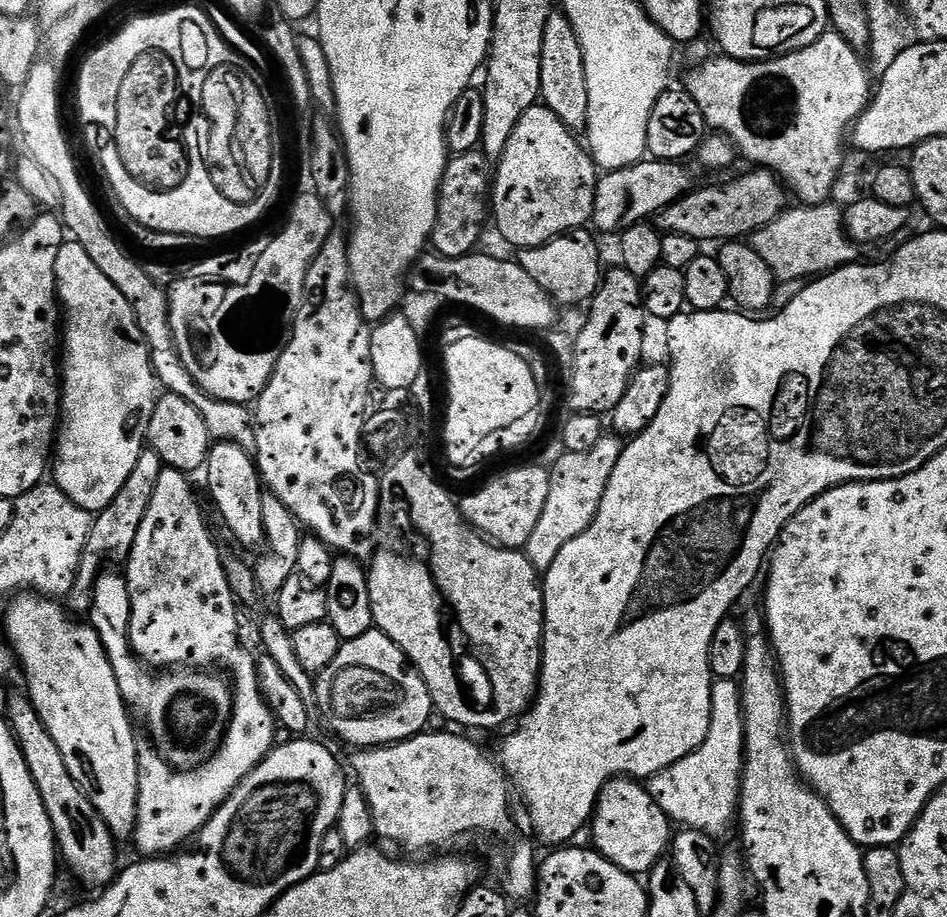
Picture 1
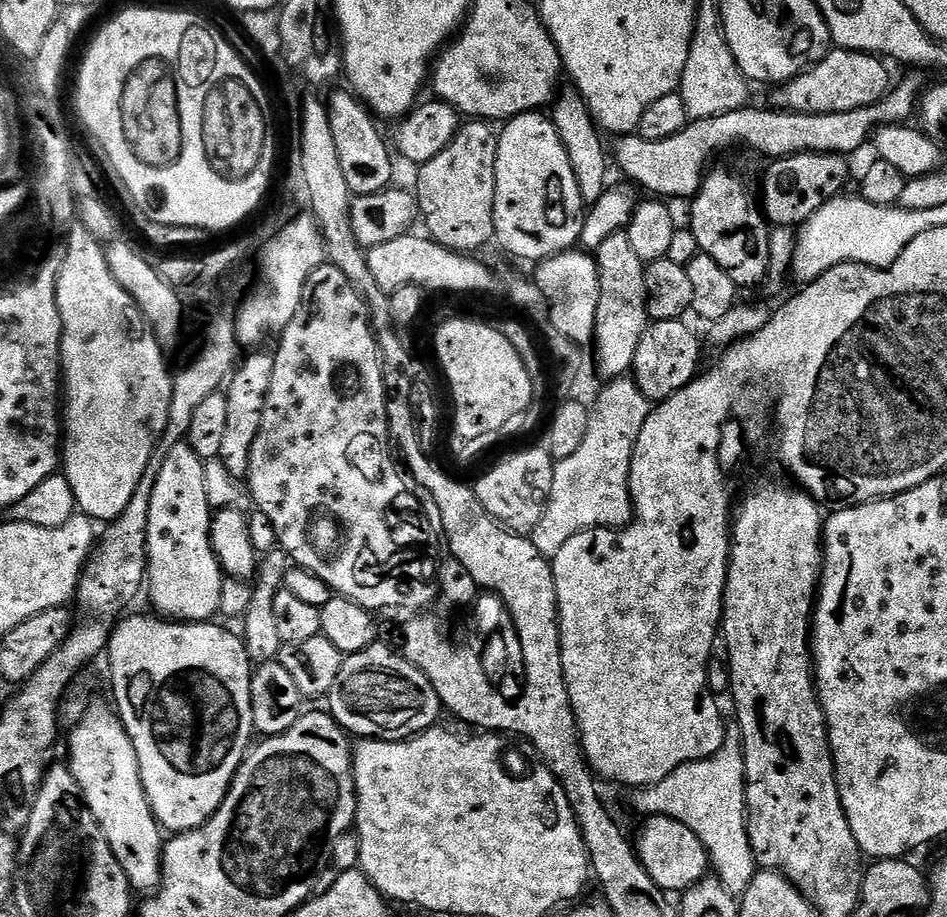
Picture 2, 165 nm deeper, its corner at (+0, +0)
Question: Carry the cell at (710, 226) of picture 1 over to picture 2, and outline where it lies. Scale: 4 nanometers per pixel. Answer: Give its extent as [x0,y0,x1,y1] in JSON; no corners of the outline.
[762,152,849,229]

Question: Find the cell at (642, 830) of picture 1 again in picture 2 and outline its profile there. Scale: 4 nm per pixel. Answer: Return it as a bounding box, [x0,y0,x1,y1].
[634,816,709,894]

